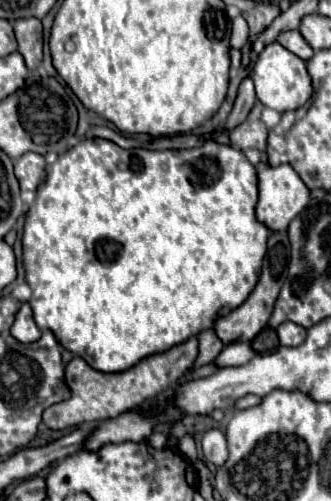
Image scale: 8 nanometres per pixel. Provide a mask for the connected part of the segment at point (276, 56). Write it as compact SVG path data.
M277 42L265 46L263 52L259 54L259 58L255 62L255 68L253 68L253 82L255 82L255 92L257 92L259 102L263 106L267 106L267 108L277 110L277 112L297 110L313 94L313 88L311 88L311 80L309 80L305 62L301 58L297 58L295 54L291 54L289 50L285 50Z

